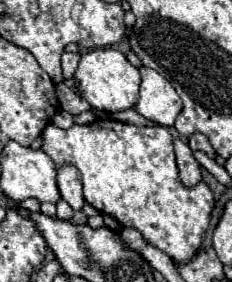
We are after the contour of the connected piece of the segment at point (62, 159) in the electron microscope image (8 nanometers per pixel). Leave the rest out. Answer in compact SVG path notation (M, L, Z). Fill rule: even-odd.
M98 119L92 125L72 125L70 129L60 129L56 125L46 125L42 131L42 151L54 161L56 169L64 165L74 165L82 175L84 199L94 205L100 213L118 219L126 227L138 229L152 245L172 257L172 261L190 261L200 249L202 237L210 223L210 213L214 207L214 197L206 183L198 183L194 189L186 189L180 183L172 135L162 125L134 127L114 119Z

